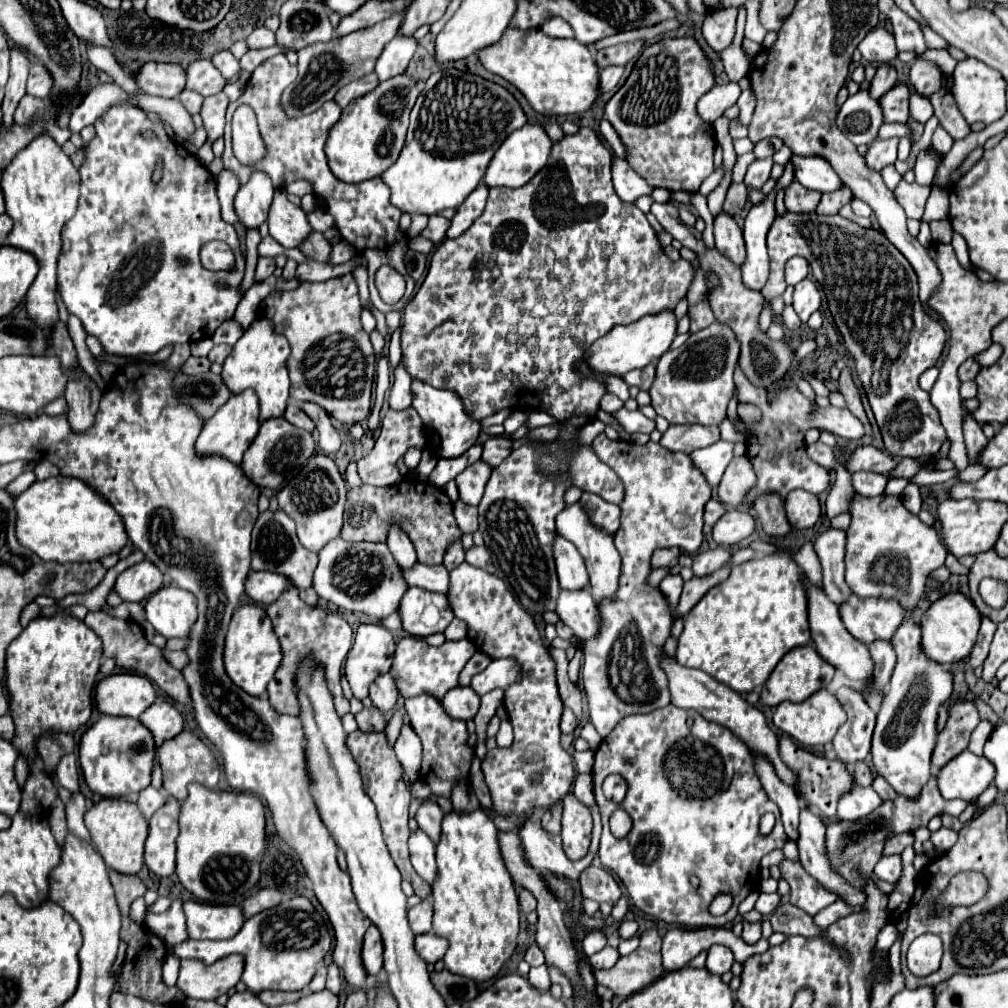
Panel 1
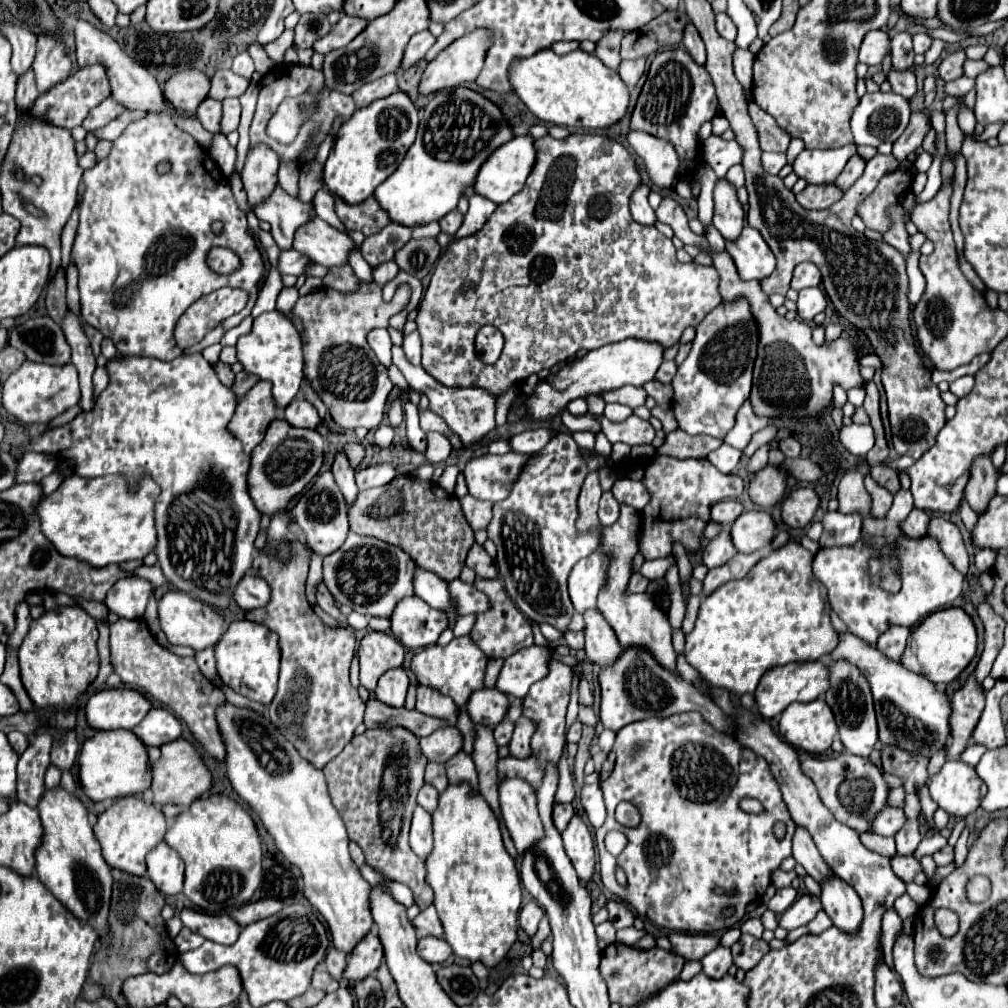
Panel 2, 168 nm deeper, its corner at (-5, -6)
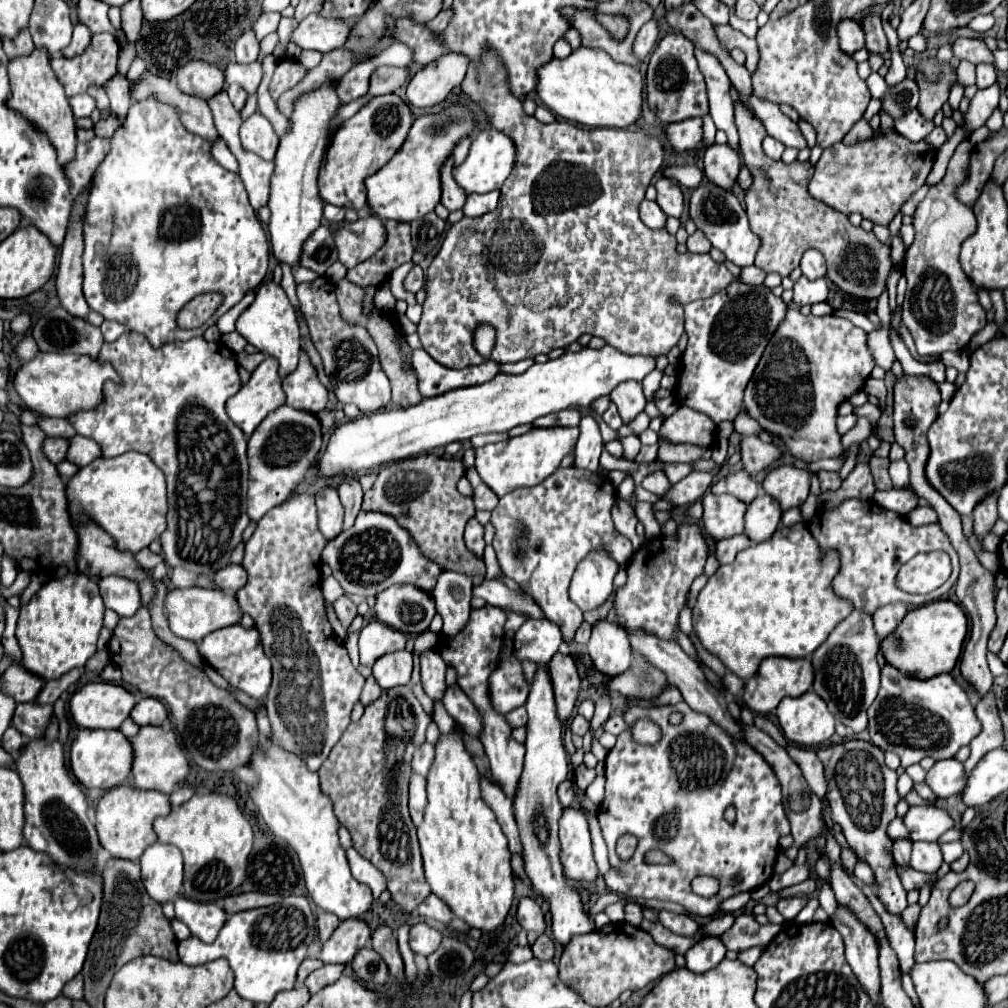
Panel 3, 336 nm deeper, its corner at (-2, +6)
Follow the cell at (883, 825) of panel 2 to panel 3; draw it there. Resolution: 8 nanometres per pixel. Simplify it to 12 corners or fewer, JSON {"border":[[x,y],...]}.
{"border":[[939,807],[903,817],[913,841],[937,841],[955,821]]}

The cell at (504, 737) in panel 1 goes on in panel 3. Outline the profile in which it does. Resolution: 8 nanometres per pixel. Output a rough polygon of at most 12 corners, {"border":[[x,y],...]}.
{"border":[[547,665],[525,707],[513,813],[553,939],[593,931],[559,861],[557,785],[569,775]]}

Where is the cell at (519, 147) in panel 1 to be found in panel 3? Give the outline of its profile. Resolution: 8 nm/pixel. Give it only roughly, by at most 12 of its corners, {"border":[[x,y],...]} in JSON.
{"border":[[495,129],[475,135],[453,169],[467,195],[501,189],[515,145]]}

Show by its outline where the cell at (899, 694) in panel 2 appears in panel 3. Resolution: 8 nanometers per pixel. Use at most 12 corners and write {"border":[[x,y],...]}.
{"border":[[891,665],[869,709],[873,745],[953,759],[981,733],[951,673],[921,681]]}

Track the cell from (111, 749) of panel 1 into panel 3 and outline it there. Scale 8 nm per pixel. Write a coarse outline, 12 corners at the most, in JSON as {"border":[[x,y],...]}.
{"border":[[81,729],[71,771],[87,789],[131,773],[131,743],[117,729]]}

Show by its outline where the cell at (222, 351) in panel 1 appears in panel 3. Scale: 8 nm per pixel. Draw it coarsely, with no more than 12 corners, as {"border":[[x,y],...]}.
{"border":[[237,331],[223,335],[233,353],[245,349],[247,339]]}

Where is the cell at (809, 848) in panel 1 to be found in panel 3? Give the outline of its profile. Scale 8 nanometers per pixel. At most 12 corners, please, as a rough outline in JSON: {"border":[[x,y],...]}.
{"border":[[839,907],[831,923],[871,1005],[879,1001],[875,939]]}

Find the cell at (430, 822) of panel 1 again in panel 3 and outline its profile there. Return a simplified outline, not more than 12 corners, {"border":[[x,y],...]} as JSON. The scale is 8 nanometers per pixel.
{"border":[[425,741],[415,753],[411,767],[427,775],[433,763],[433,745]]}

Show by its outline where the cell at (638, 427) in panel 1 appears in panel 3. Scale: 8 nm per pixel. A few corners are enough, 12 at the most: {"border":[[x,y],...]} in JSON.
{"border":[[643,411],[629,427],[635,435],[649,427],[651,417]]}

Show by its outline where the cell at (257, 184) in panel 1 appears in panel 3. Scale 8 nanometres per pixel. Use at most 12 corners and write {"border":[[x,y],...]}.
{"border":[[255,111],[241,125],[241,143],[273,161],[279,145],[271,121]]}

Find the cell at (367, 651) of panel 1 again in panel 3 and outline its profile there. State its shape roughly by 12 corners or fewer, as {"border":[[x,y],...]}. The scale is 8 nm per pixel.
{"border":[[373,621],[361,629],[359,657],[371,667],[405,649],[405,635]]}

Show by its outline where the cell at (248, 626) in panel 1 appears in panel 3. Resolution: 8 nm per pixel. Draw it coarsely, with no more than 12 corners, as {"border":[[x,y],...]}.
{"border":[[257,629],[203,637],[199,653],[229,685],[263,699],[271,661]]}

